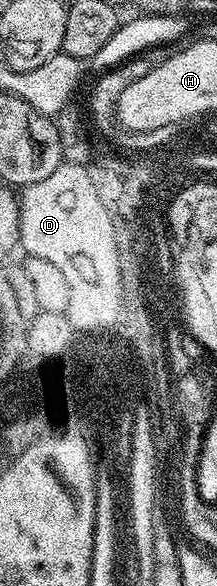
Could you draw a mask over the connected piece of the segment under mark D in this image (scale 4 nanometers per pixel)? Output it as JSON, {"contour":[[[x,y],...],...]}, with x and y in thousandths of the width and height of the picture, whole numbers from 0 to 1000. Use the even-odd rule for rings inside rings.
{"contour":[[[286,276],[249,297],[194,311],[106,316],[97,352],[97,425],[115,432],[203,440],[286,461],[323,488],[323,519],[304,534],[323,551],[373,560],[424,553],[498,553],[535,539],[535,505],[553,505],[535,425],[516,403],[507,365],[456,343],[406,300],[364,276]],[[406,447],[461,447],[406,464]]]}

